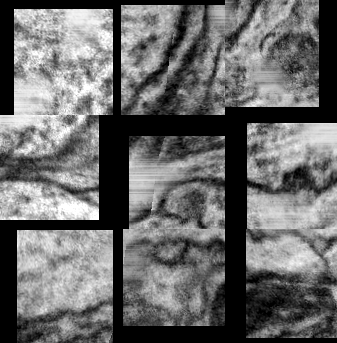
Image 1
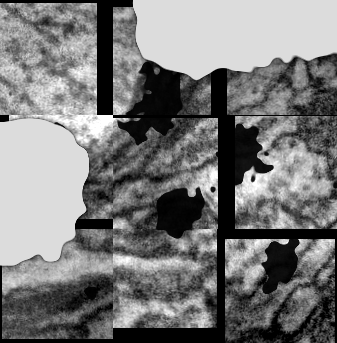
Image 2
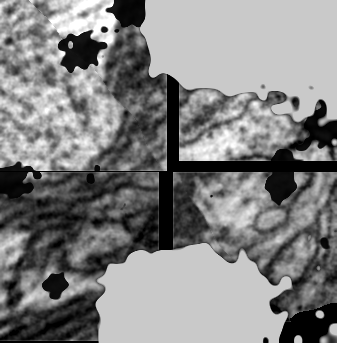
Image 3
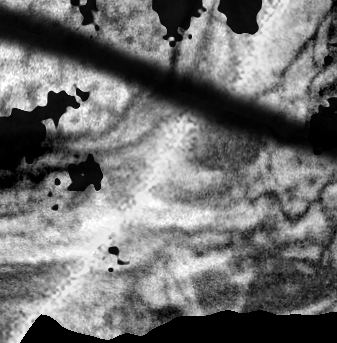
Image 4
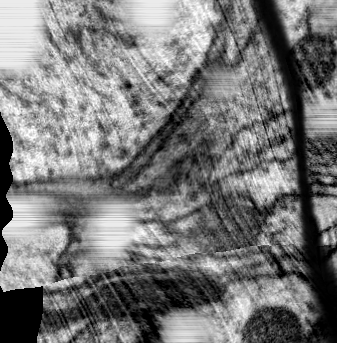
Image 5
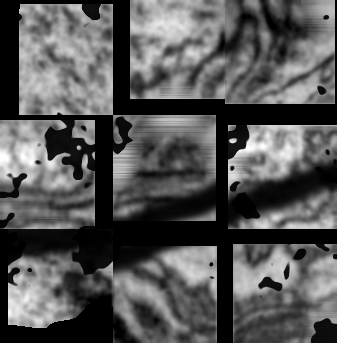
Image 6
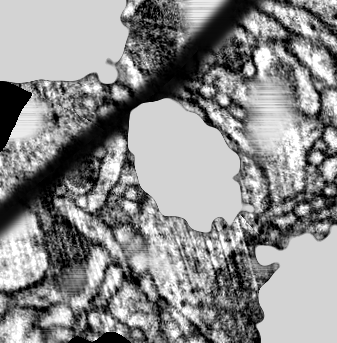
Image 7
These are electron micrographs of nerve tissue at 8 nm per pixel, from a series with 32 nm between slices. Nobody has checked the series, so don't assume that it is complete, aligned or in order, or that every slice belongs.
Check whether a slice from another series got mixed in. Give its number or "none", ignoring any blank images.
7

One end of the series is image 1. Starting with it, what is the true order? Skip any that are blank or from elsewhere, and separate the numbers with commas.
1, 6, 4, 2, 3, 5

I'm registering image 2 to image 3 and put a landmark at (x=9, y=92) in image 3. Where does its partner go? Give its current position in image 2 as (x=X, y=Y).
(x=4, y=76)

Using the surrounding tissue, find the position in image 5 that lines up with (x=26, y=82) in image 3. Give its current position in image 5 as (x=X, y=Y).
(x=83, y=75)

